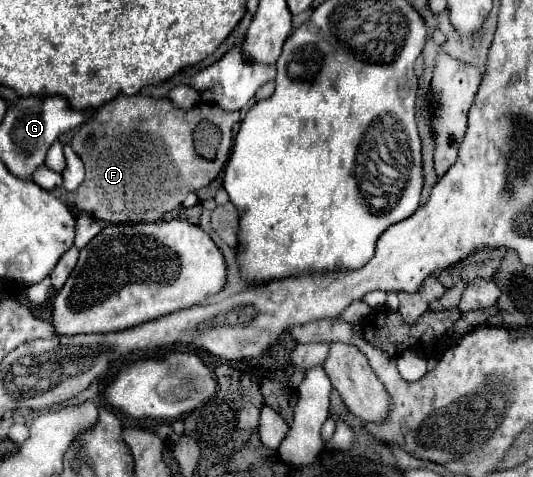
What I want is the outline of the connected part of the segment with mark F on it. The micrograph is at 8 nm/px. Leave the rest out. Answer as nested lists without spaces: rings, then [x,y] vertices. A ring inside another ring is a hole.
[[[120,93],[116,99],[100,105],[94,113],[92,123],[84,123],[78,133],[72,137],[70,145],[80,155],[86,165],[86,179],[76,191],[66,193],[66,205],[76,211],[88,213],[102,223],[148,223],[158,221],[166,211],[176,209],[190,191],[198,191],[206,187],[224,167],[230,147],[232,147],[232,127],[240,121],[238,111],[222,111],[210,103],[198,103],[188,111],[176,109],[168,99],[154,99],[144,95],[124,95]],[[200,119],[208,119],[210,123],[222,129],[222,143],[216,153],[216,159],[206,161],[196,155],[192,145],[192,131],[200,123]],[[88,137],[96,137],[96,147],[86,149],[84,143]]]

